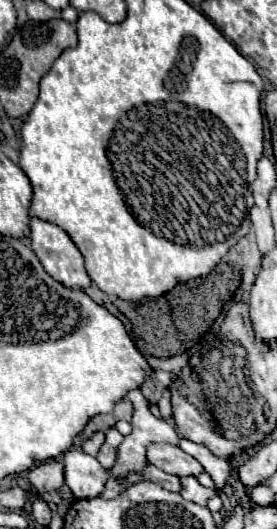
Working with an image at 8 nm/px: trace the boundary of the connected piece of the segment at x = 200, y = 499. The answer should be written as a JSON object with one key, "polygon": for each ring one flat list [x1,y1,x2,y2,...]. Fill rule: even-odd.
{"polygon":[[185,477,185,479,181,479,181,481,183,481,183,491,181,491,181,495,183,495,187,501,193,501,193,503,197,503,197,505,207,505,207,501,209,501,213,495,217,495,215,489,203,487,195,477]]}

